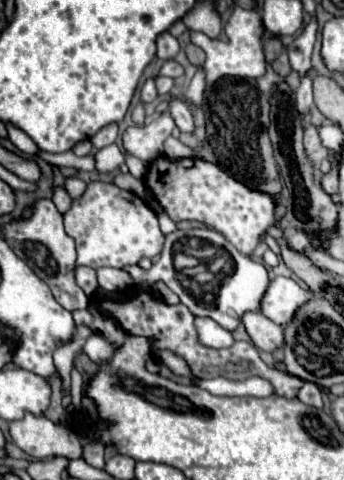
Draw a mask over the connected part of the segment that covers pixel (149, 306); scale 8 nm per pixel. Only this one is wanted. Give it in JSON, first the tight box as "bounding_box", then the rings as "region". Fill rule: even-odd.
{"bounding_box":[100,290,302,398],"region":[[[134,290],[132,294],[128,294],[126,300],[100,300],[100,308],[104,312],[108,312],[114,320],[118,320],[126,332],[130,332],[134,336],[154,338],[152,350],[156,350],[156,348],[164,350],[166,348],[166,350],[172,350],[178,356],[182,356],[190,364],[194,376],[198,376],[198,378],[222,376],[222,378],[230,378],[230,380],[246,380],[250,376],[262,376],[262,378],[270,380],[276,394],[284,396],[284,398],[294,398],[302,386],[300,378],[294,378],[292,374],[280,372],[276,368],[268,368],[260,360],[258,350],[250,342],[234,342],[234,346],[222,348],[222,350],[202,346],[198,342],[198,336],[194,330],[194,316],[182,304],[170,306],[170,304],[158,300],[156,296],[152,296],[150,292]]]}

